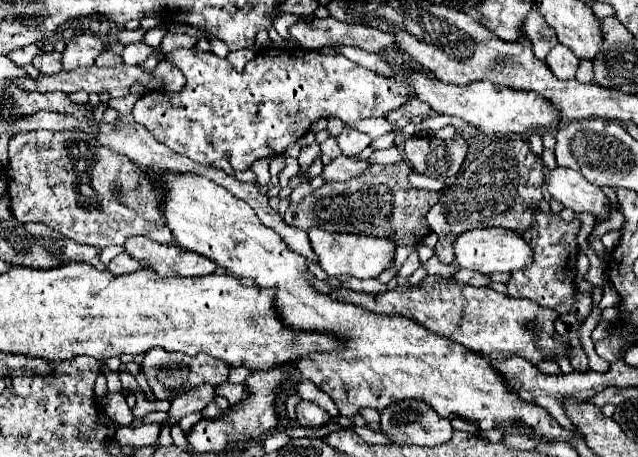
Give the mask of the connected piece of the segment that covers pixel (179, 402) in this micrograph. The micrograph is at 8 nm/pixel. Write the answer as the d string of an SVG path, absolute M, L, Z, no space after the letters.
M199 386L195 390L189 390L185 394L181 394L179 398L173 400L171 410L169 410L169 420L167 424L177 424L179 418L183 418L189 412L199 412L203 410L209 402L215 400L215 386Z

